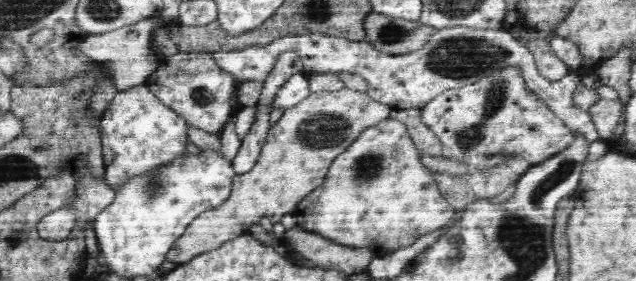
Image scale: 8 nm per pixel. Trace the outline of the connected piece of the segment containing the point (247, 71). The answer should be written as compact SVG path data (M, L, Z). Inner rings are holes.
M450 27L436 30L422 49L408 54L384 54L376 50L368 41L336 38L335 35L306 33L293 37L278 38L264 46L248 46L232 51L212 53L216 64L234 75L238 82L264 82L276 58L282 52L298 52L303 64L303 72L310 77L314 74L349 72L359 74L368 84L367 93L376 101L391 106L394 110L422 109L433 98L446 89L470 86L501 67L519 65L531 91L551 108L576 136L594 142L599 139L594 121L588 111L574 105L576 86L581 82L576 72L569 72L559 81L549 81L537 72L533 54L522 42L504 29L473 29L472 27Z

